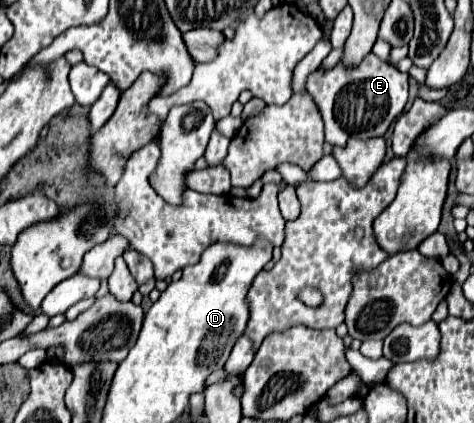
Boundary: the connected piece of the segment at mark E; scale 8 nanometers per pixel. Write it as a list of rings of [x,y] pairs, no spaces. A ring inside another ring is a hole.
[[[369,53],[357,69],[345,69],[341,63],[329,71],[313,71],[307,79],[307,91],[315,99],[319,113],[325,123],[325,141],[331,145],[345,145],[347,137],[361,137],[361,139],[371,139],[371,137],[383,137],[393,119],[405,109],[407,103],[407,93],[409,93],[409,75],[401,73],[397,67],[393,67],[389,61],[381,61],[373,53]]]

